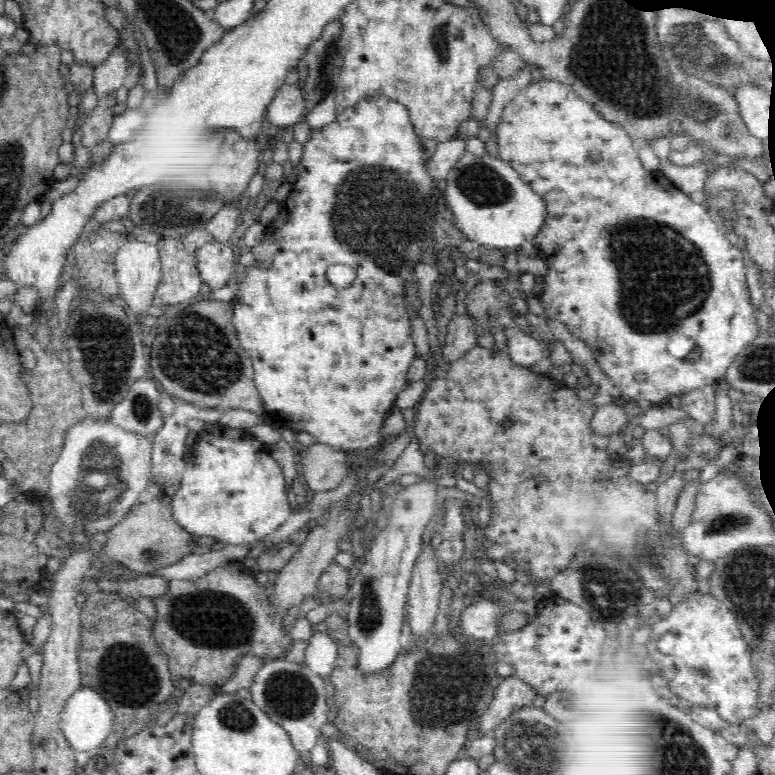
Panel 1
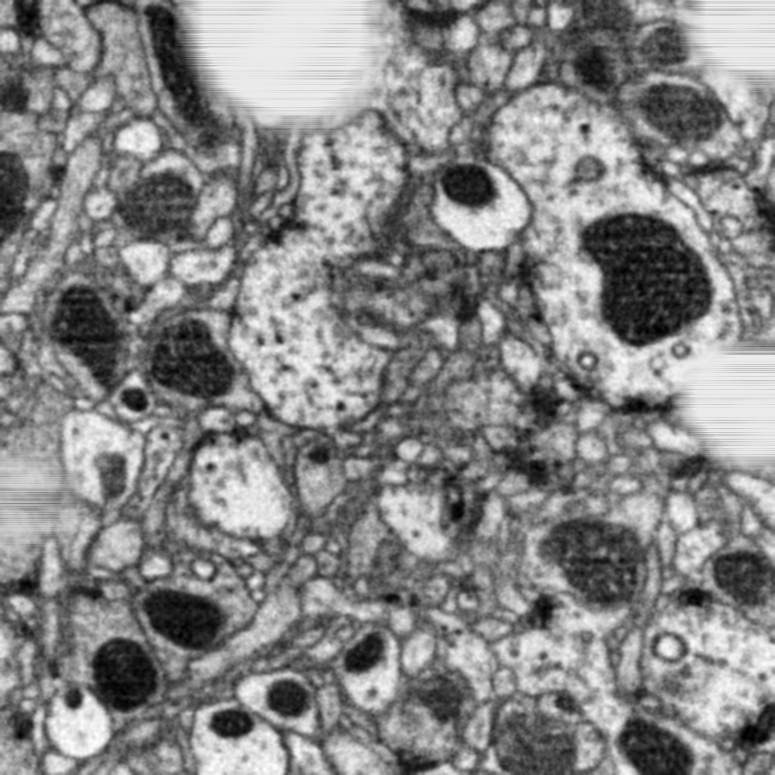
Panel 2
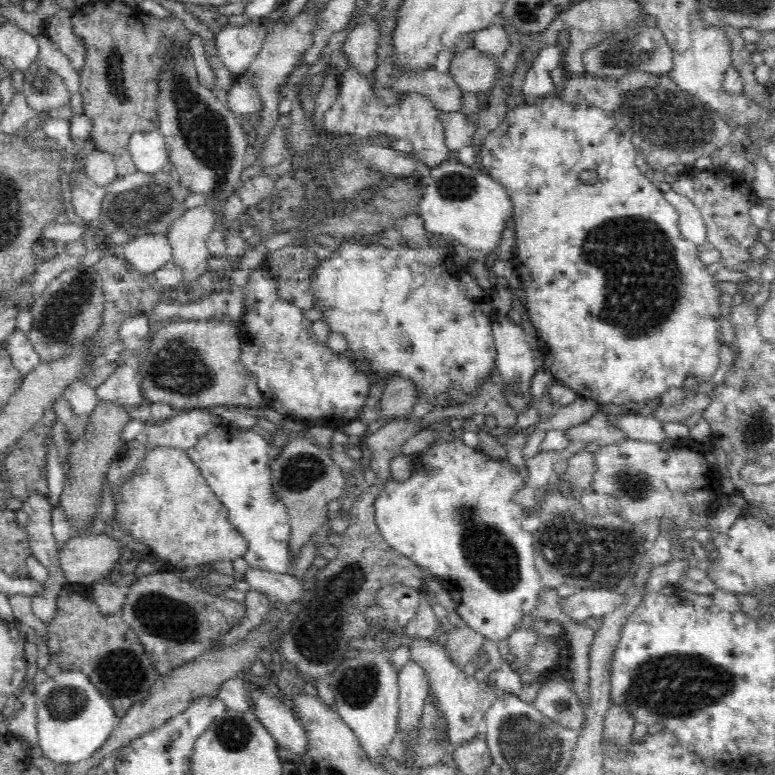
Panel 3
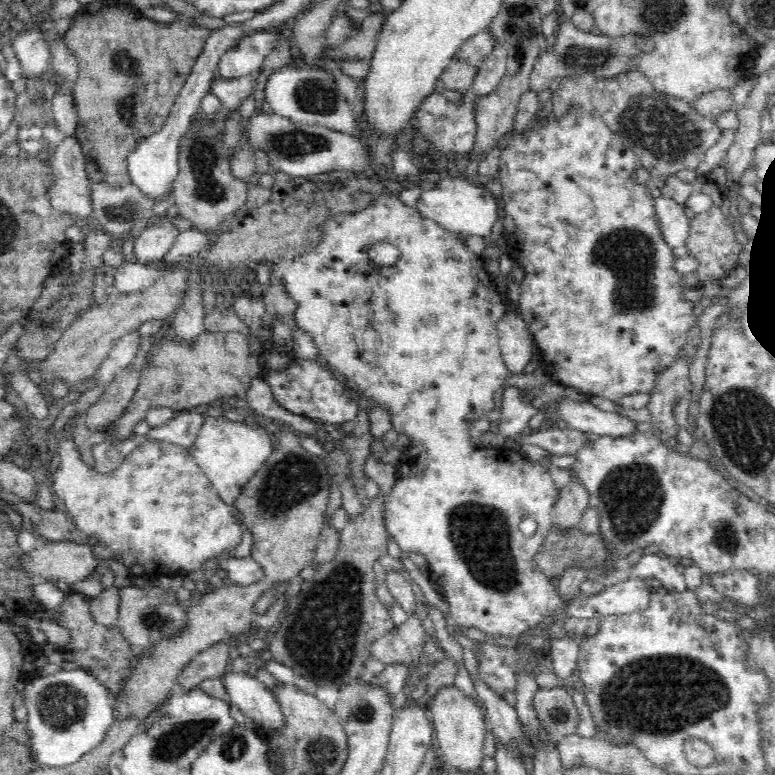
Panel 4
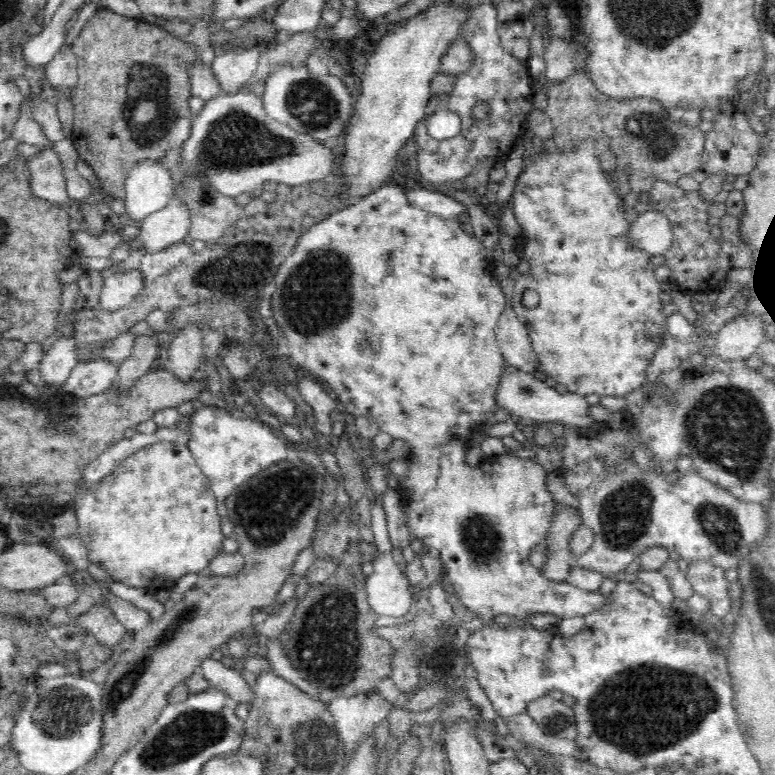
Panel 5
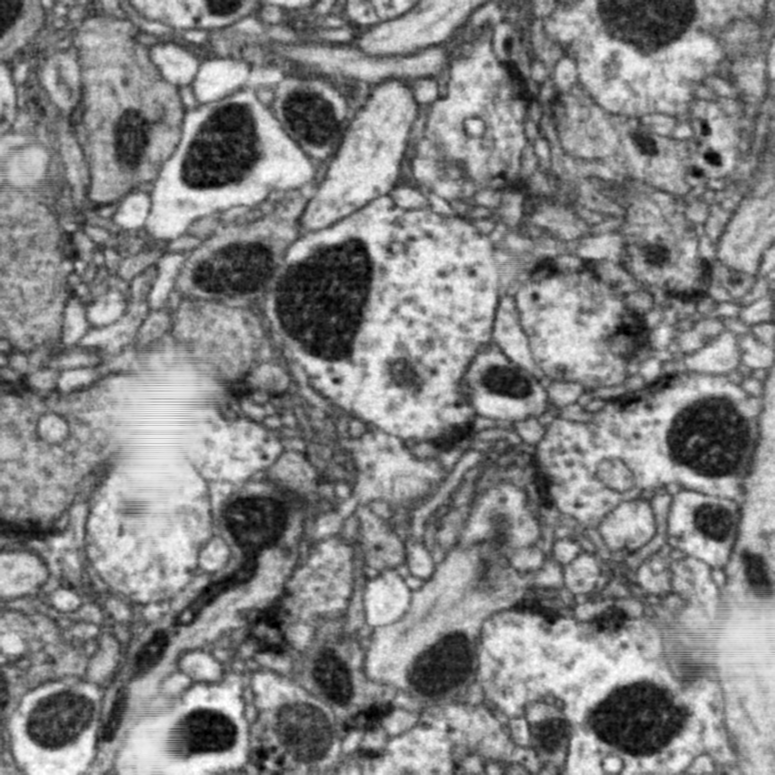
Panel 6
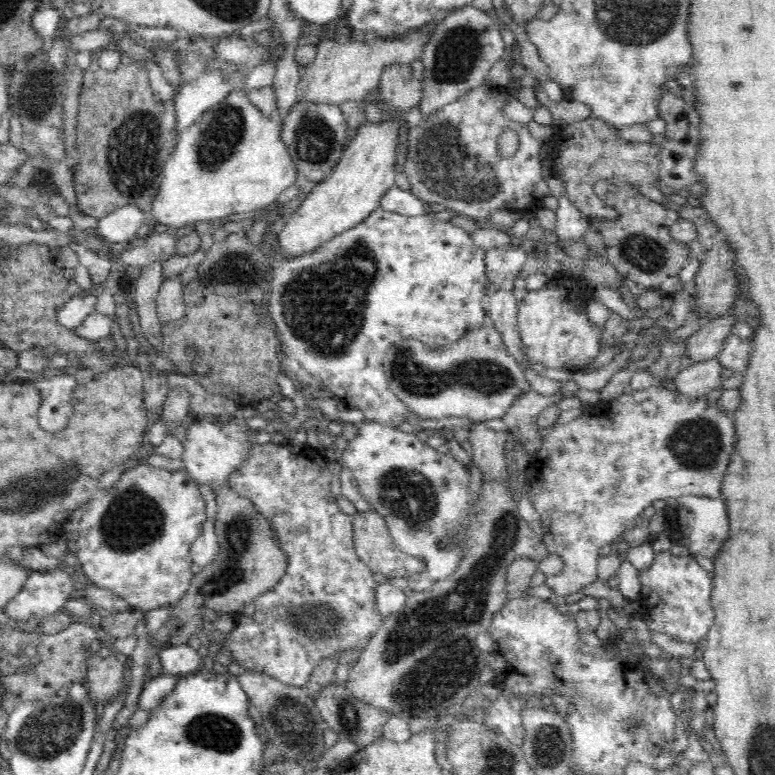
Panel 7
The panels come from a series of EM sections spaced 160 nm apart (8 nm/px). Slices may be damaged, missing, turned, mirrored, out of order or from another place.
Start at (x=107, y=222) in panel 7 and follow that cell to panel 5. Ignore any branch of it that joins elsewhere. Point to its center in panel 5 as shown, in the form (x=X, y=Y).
(x=149, y=188)

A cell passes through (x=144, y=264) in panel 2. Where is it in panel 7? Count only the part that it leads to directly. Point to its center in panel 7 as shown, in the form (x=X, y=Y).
(x=233, y=161)

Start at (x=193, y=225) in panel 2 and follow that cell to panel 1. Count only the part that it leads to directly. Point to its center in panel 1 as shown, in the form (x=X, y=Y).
(x=239, y=159)

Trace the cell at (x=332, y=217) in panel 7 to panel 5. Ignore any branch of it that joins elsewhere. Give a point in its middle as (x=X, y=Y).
(x=396, y=92)

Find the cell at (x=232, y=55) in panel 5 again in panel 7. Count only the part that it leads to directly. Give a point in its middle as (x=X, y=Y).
(x=193, y=99)

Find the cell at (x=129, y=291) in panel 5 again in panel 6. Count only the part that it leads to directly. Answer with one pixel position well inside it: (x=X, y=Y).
(x=106, y=310)

